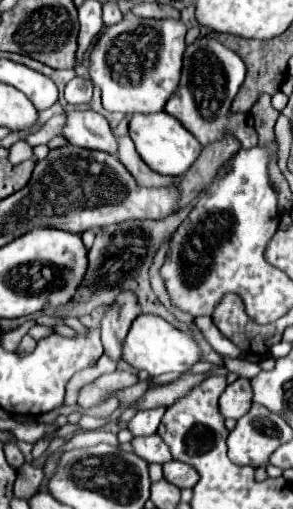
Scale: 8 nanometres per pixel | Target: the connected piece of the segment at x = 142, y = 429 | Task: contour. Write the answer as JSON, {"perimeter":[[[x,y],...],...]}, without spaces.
{"perimeter":[[[156,408],[156,412],[138,412],[128,422],[128,430],[132,432],[132,436],[150,436],[158,430],[162,414],[164,414],[164,408]]]}

